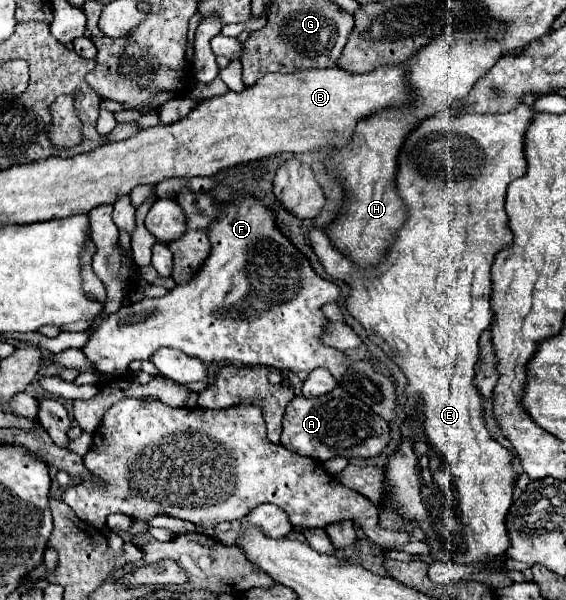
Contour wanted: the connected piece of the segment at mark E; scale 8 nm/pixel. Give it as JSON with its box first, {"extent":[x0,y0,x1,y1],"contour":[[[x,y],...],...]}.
{"extent":[309,103,533,571],"contour":[[[519,103],[513,111],[509,113],[495,113],[495,115],[477,115],[477,113],[469,113],[469,115],[453,115],[449,111],[445,113],[439,113],[435,117],[429,117],[425,119],[423,123],[419,123],[419,129],[415,129],[401,153],[399,153],[399,171],[397,171],[397,191],[401,195],[401,199],[405,201],[407,205],[407,221],[405,225],[401,227],[399,231],[399,237],[397,241],[393,243],[391,251],[385,255],[385,263],[381,263],[379,267],[371,267],[369,269],[363,269],[359,271],[345,255],[341,255],[333,245],[329,247],[329,239],[325,235],[325,227],[315,227],[309,231],[309,239],[311,239],[311,247],[315,251],[315,255],[319,257],[321,265],[325,267],[325,271],[337,279],[337,281],[343,281],[351,287],[345,303],[347,303],[347,311],[363,325],[367,337],[379,347],[383,349],[395,363],[397,367],[403,371],[403,375],[407,377],[407,387],[405,387],[405,427],[401,429],[401,443],[399,443],[399,449],[389,457],[387,465],[383,467],[385,471],[385,483],[387,483],[387,491],[385,491],[385,499],[381,501],[379,505],[379,523],[381,527],[385,529],[391,529],[391,531],[411,531],[413,527],[419,527],[423,533],[425,533],[425,543],[429,545],[429,555],[437,561],[453,561],[453,563],[491,563],[495,561],[495,571],[505,571],[503,567],[505,565],[499,565],[499,561],[505,561],[505,553],[509,549],[509,535],[507,535],[507,527],[505,527],[505,517],[509,513],[509,507],[513,505],[513,493],[515,493],[515,483],[519,479],[519,471],[511,469],[511,461],[513,461],[513,453],[509,449],[505,449],[503,445],[495,443],[487,429],[485,429],[485,423],[483,423],[483,417],[481,417],[481,397],[477,393],[477,389],[473,387],[473,377],[475,377],[475,361],[479,359],[479,337],[481,333],[491,325],[491,265],[493,265],[493,259],[495,255],[505,249],[507,245],[511,245],[513,241],[513,235],[511,235],[511,229],[509,229],[509,217],[505,213],[505,189],[511,181],[515,181],[517,177],[523,177],[525,171],[527,171],[527,161],[525,161],[525,155],[523,155],[523,135],[531,123],[531,117],[533,117],[533,111],[529,109],[529,105],[525,103]]]}

